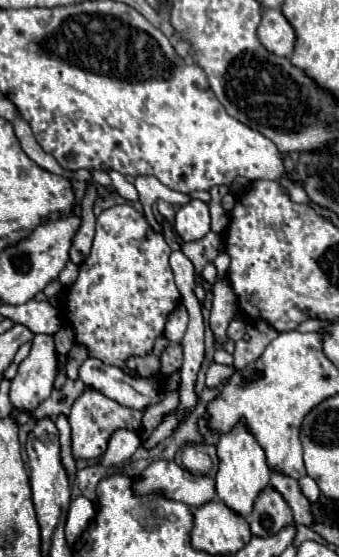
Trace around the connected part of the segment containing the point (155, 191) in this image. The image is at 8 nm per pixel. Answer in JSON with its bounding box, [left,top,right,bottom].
[135,176,191,233]

